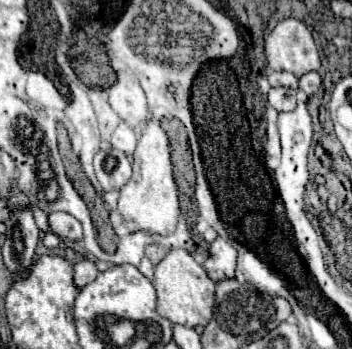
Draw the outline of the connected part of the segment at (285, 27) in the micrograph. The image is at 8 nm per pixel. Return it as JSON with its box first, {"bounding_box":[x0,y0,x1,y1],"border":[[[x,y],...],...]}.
{"bounding_box":[264,18,320,78],"border":[[[286,18],[266,36],[264,50],[272,70],[292,72],[296,78],[310,70],[320,70],[320,54],[304,22]]]}

